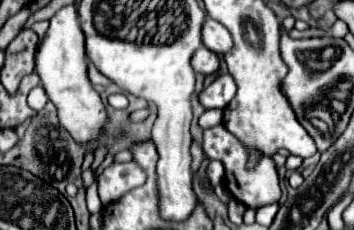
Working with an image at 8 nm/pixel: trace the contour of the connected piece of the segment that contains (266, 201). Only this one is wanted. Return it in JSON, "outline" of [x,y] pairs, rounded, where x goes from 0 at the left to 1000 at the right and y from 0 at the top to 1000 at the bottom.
{"outline":[[[610,543],[610,552],[593,552],[576,570],[576,613],[571,613],[571,639],[576,639],[576,665],[588,691],[621,691],[633,709],[633,735],[638,735],[638,770],[633,770],[633,804],[638,804],[638,830],[678,883],[689,883],[695,900],[712,900],[712,909],[734,909],[746,891],[763,891],[763,883],[785,883],[797,830],[791,830],[791,778],[785,778],[785,743],[780,743],[780,709],[774,691],[763,683],[746,683],[734,691],[729,726],[701,743],[695,735],[695,691],[701,691],[701,665],[689,657],[689,639],[678,639],[678,622],[667,622],[667,604],[655,604],[655,587],[644,587],[644,570],[633,570],[633,552]]]}

